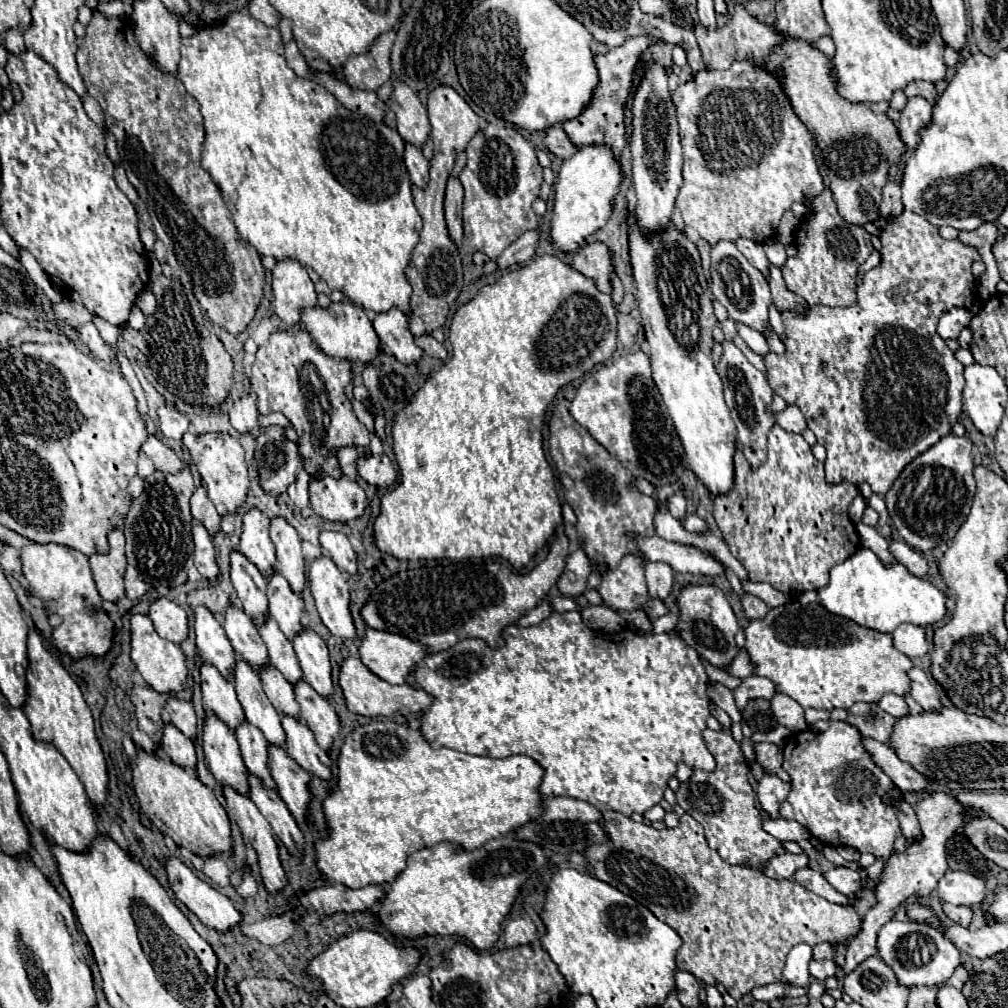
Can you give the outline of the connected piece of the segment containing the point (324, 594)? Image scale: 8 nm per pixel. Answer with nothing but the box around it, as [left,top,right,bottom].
[310,556,356,638]

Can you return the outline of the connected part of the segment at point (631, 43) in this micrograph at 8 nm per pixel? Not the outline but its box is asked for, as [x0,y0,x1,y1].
[562,34,662,156]

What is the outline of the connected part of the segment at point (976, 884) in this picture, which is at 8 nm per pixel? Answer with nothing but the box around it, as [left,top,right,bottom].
[938,870,986,906]

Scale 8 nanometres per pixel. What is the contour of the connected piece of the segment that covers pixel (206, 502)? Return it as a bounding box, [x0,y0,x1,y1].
[190,486,220,536]

